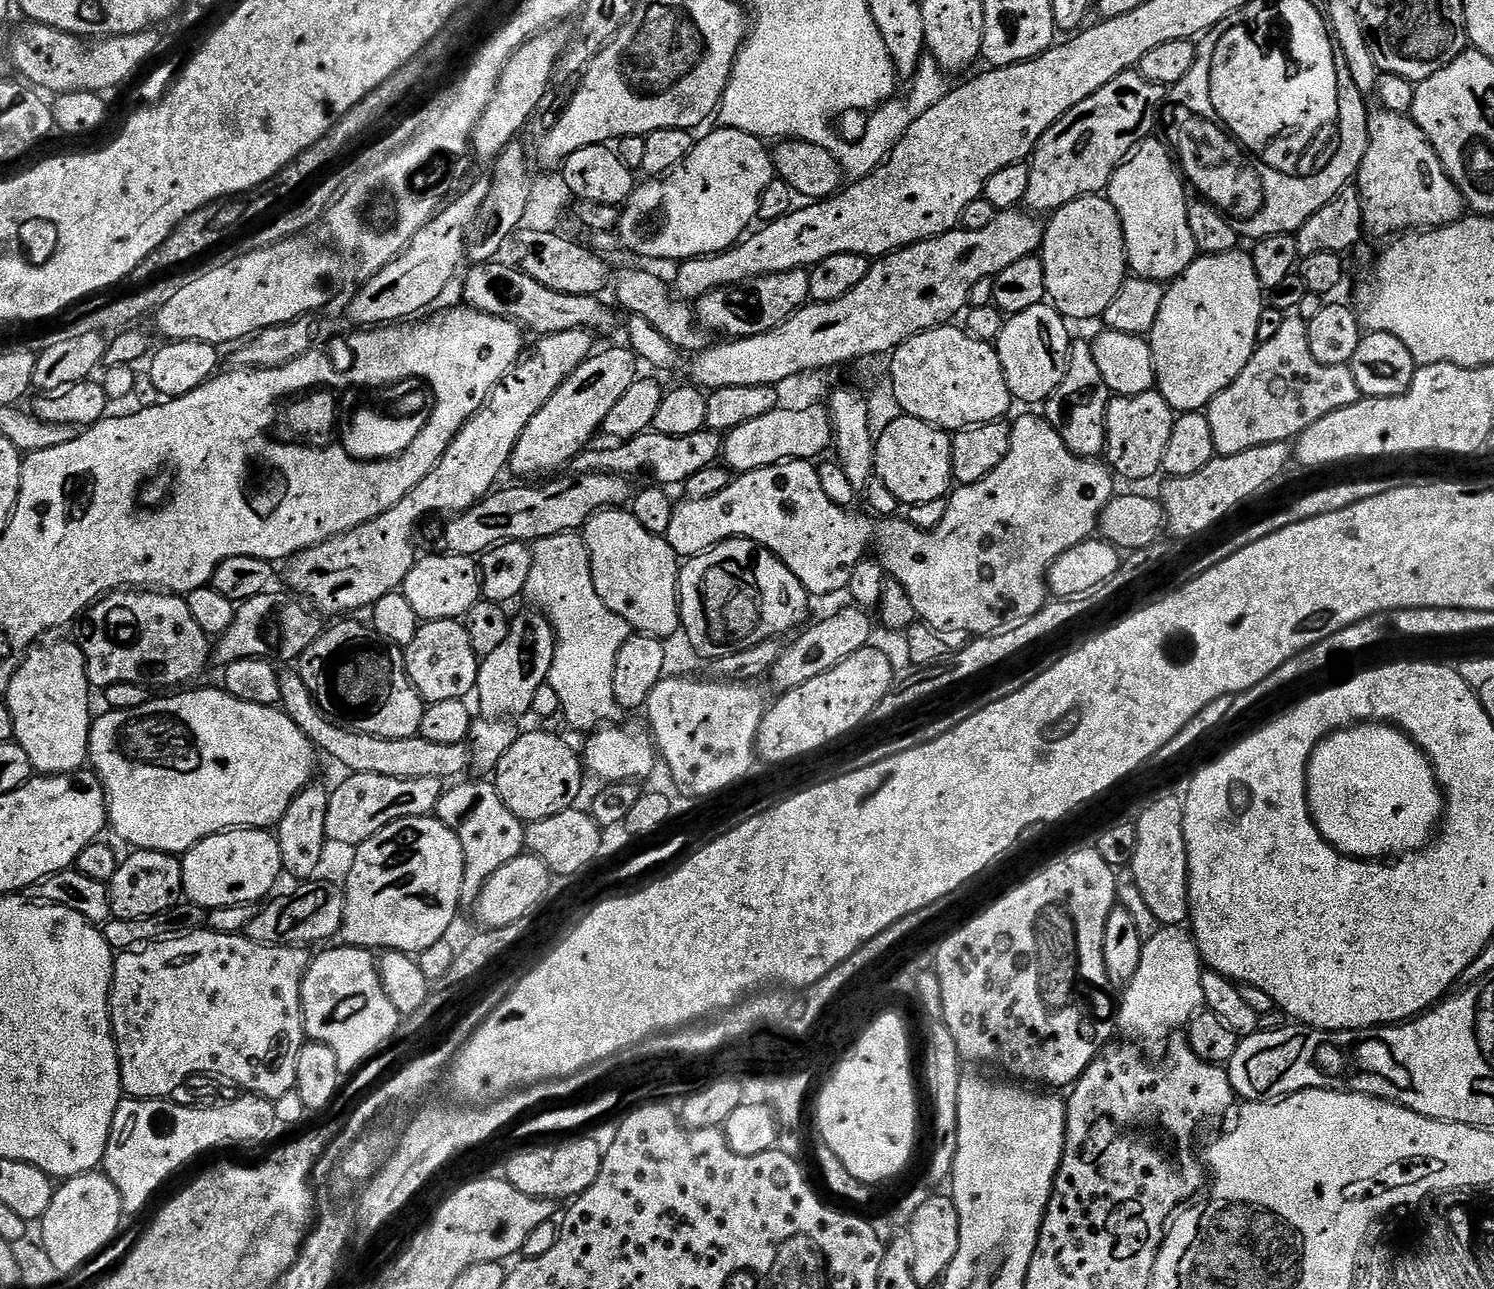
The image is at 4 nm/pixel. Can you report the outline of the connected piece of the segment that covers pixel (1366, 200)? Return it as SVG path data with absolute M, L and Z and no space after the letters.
M1377 107L1368 117L1368 149L1354 177L1364 211L1364 227L1376 236L1409 230L1443 228L1465 215L1466 205L1456 183L1442 166L1434 146L1411 115Z

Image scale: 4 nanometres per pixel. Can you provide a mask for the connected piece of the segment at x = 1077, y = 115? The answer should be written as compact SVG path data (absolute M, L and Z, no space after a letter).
M1133 70L1118 74L1118 78L1106 82L1102 90L1062 114L1062 118L1042 134L1030 157L1030 186L1026 186L1023 207L1032 214L1051 214L1079 196L1103 193L1116 169L1143 140L1153 135L1160 103L1163 105L1165 100L1165 85L1150 82Z

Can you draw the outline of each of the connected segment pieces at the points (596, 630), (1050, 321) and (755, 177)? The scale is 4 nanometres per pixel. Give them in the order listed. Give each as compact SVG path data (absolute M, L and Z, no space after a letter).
M575 531L554 534L542 538L531 545L532 565L530 578L526 578L524 596L532 599L537 609L547 616L556 632L556 649L554 662L550 666L548 684L554 688L561 702L562 719L576 732L592 734L609 722L616 722L622 716L622 709L614 698L614 666L618 666L618 650L627 642L630 629L628 623L610 606L598 598L592 581L592 563L588 557L588 547L584 544L583 535Z
M1045 302L1022 310L1022 314L1005 319L1002 334L994 341L1002 370L1006 374L1006 386L1013 401L1043 405L1064 381L1068 365L1068 328L1063 316Z
M719 126L713 128L709 136L701 140L699 137L693 143L690 154L686 154L678 166L662 177L645 179L641 188L640 185L633 187L632 195L623 205L618 225L620 240L630 251L648 260L695 260L698 256L714 256L717 252L724 252L753 227L752 220L757 219L756 211L762 194L774 178L769 145L761 137L742 130Z

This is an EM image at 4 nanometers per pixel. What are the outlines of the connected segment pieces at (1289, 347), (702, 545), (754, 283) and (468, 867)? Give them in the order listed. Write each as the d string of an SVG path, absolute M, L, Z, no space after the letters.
M1299 314L1285 315L1278 334L1259 345L1242 374L1211 400L1206 409L1216 456L1233 456L1254 446L1288 444L1301 436L1318 418L1361 400L1351 367L1331 368L1310 354L1308 321Z
M786 460L753 472L737 475L726 490L714 494L714 498L701 500L681 499L674 507L674 518L670 518L667 534L668 545L677 557L691 558L708 552L723 540L753 540L768 548L802 582L809 597L828 596L831 592L843 593L850 582L850 574L860 560L865 559L868 543L872 540L872 524L856 510L839 508L826 498L822 482L818 482L817 465L806 460Z
M795 268L789 272L756 276L753 280L745 280L743 284L707 292L695 301L694 311L699 327L709 333L725 332L725 337L743 338L774 330L779 324L789 320L799 308L809 303L809 300L808 272L802 268Z
M472 778L469 784L456 782L449 790L441 791L440 801L436 804L435 817L446 825L462 842L462 854L464 855L464 873L462 874L462 898L461 905L475 905L484 883L506 862L518 858L525 851L524 830L525 821L520 820L502 802L495 783L484 778Z

